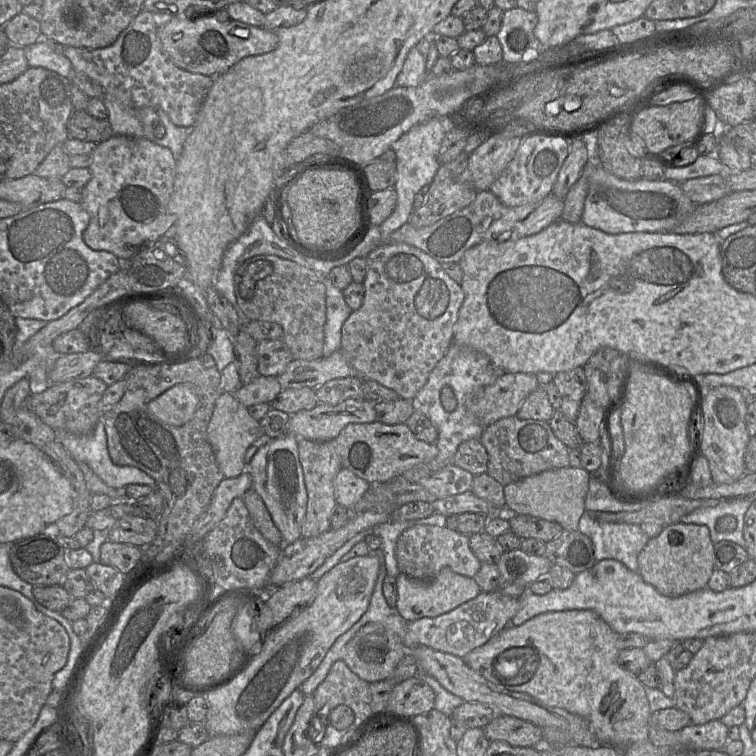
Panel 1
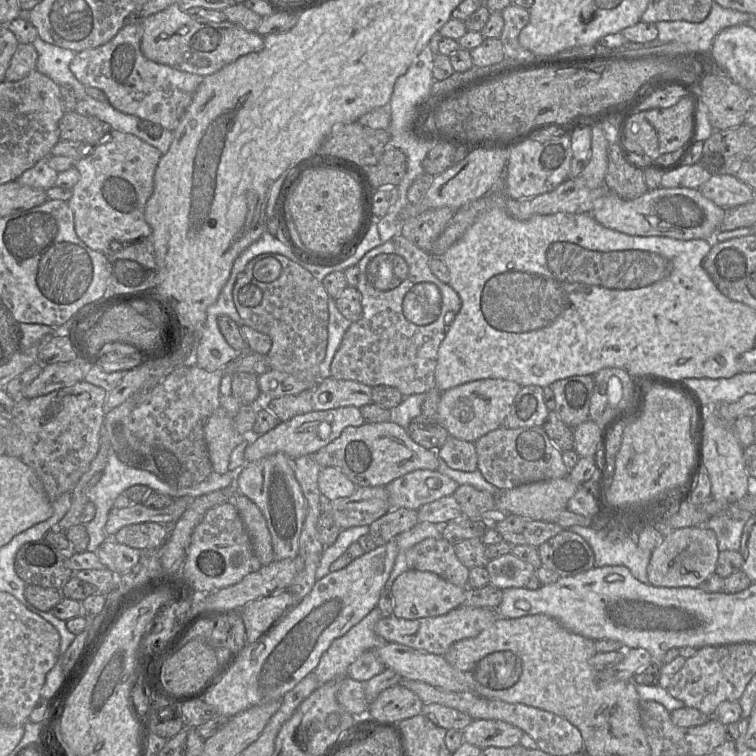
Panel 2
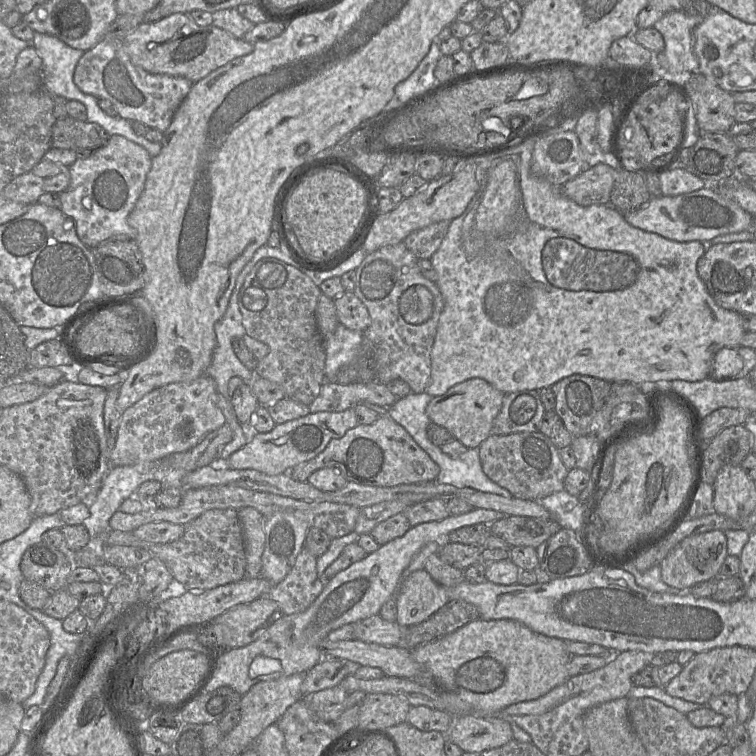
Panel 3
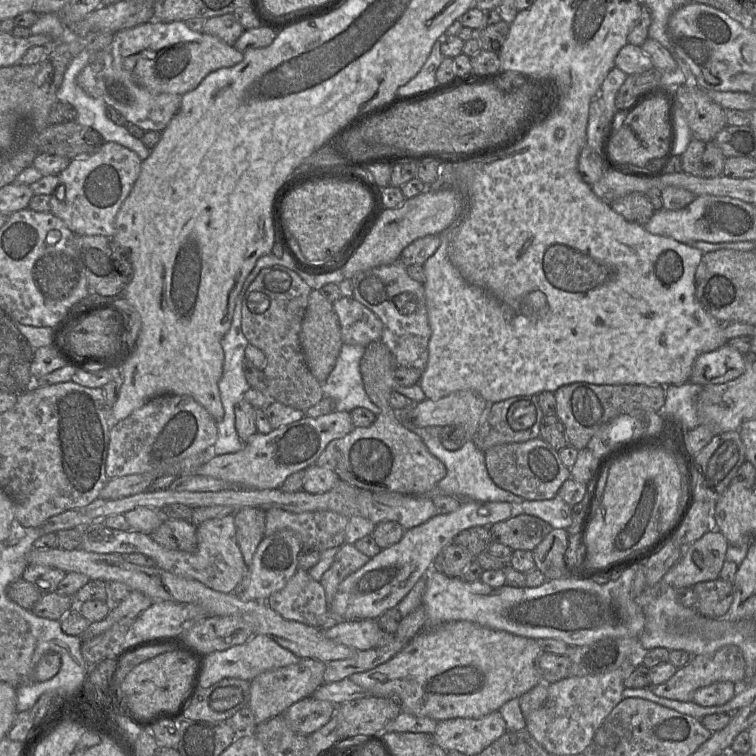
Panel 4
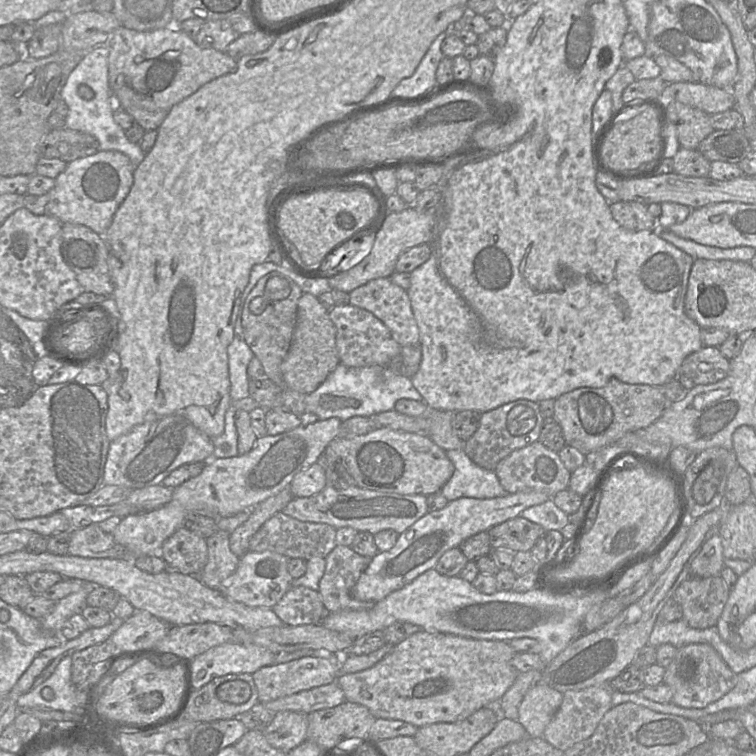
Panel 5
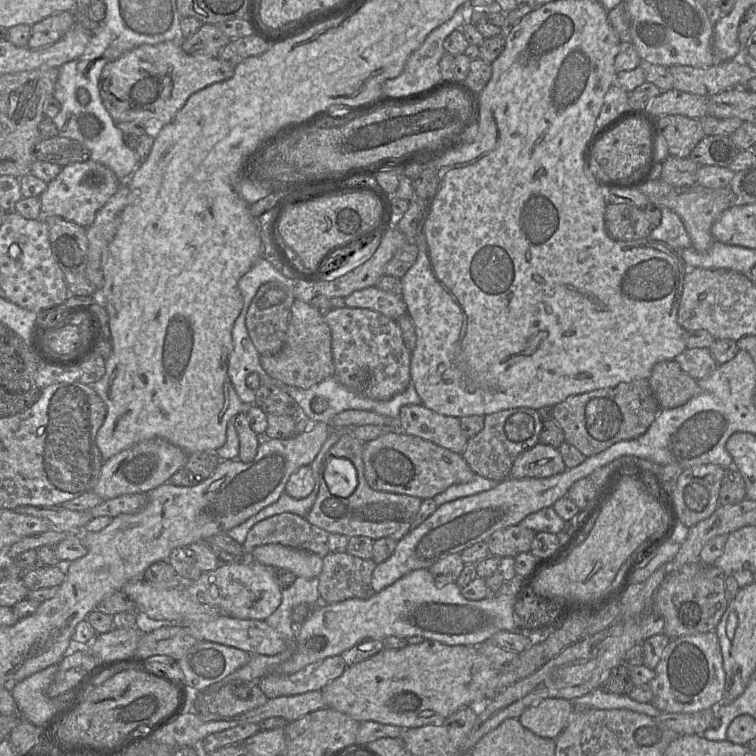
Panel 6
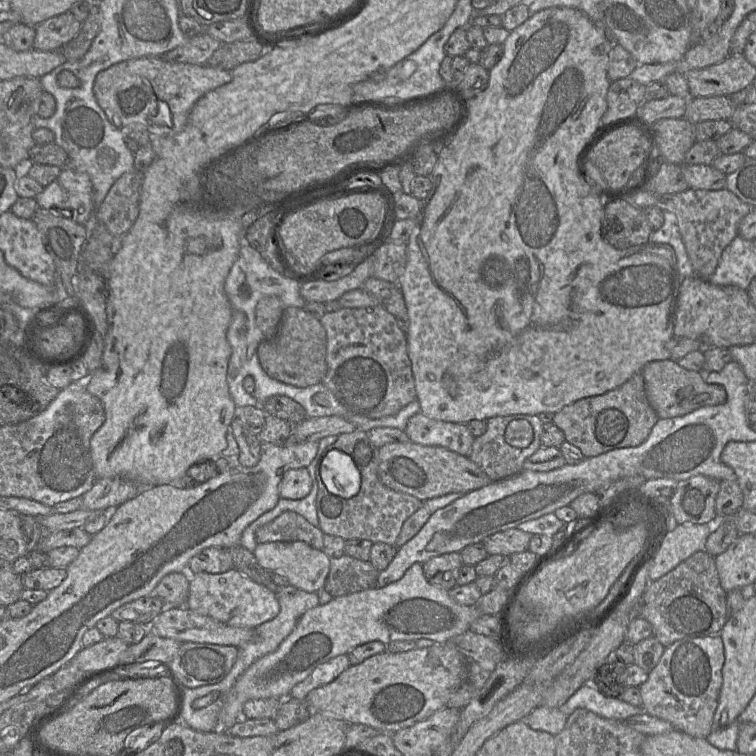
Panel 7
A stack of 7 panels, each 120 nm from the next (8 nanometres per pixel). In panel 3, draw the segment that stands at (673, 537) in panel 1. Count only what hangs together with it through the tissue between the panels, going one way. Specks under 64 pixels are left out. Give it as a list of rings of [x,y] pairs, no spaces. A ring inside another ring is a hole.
[[[713,530],[685,538],[660,563],[661,578],[668,586],[690,590],[694,585],[708,580],[717,580],[727,553],[727,538],[724,531]]]

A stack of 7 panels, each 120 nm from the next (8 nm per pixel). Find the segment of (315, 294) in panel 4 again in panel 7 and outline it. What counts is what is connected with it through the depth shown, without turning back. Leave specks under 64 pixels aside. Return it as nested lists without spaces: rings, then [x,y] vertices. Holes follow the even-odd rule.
[[[288,307],[276,335],[258,345],[257,356],[269,377],[296,387],[308,387],[320,383],[327,373],[326,347],[326,331],[320,320],[303,308]]]

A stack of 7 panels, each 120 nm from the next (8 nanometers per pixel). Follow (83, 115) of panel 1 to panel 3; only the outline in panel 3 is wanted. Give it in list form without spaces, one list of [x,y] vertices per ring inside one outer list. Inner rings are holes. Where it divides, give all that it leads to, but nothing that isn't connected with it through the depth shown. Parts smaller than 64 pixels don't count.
[[[67,116],[56,120],[53,125],[51,147],[73,151],[98,150],[109,137],[99,124]]]

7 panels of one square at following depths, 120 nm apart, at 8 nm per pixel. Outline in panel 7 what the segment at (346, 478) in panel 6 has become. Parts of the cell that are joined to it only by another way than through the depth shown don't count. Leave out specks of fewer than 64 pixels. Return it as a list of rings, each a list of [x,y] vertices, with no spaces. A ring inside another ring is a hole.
[[[332,450],[325,455],[319,475],[326,489],[341,498],[349,499],[360,490],[360,472],[352,458],[342,451]]]

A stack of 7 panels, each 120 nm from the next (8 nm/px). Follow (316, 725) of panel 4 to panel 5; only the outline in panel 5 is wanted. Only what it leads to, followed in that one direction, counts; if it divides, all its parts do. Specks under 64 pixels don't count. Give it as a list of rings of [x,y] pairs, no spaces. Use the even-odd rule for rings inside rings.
[[[281,711],[262,732],[271,746],[288,753],[307,739],[307,728],[308,714]]]

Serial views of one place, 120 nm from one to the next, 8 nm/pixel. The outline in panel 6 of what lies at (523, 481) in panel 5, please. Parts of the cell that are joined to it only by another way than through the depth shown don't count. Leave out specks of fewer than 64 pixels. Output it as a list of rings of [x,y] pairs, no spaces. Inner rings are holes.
[[[539,442],[518,455],[511,468],[510,477],[547,478],[566,469],[559,449]]]

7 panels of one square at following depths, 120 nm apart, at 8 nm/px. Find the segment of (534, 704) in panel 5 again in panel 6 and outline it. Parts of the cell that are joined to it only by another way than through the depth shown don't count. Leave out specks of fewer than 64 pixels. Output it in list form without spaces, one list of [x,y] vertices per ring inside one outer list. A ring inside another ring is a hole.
[[[547,698],[526,708],[518,720],[535,735],[556,739],[566,727],[573,711],[574,705],[571,701]]]

